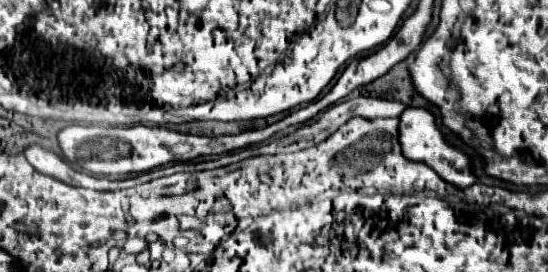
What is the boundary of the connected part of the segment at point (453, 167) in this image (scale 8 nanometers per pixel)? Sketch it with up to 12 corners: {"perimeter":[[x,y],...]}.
{"perimeter":[[428,109],[400,115],[404,157],[460,189],[476,183],[470,157]]}

